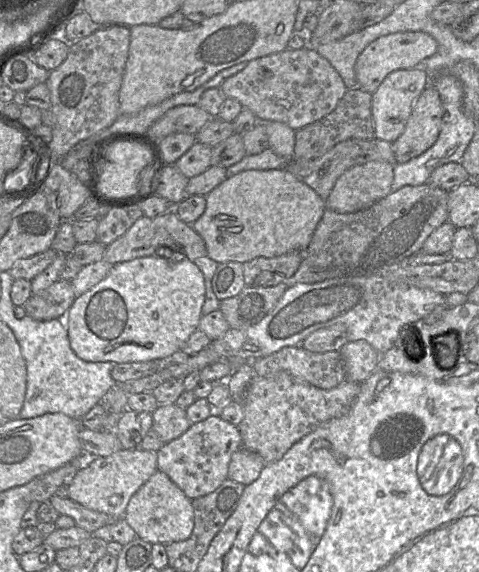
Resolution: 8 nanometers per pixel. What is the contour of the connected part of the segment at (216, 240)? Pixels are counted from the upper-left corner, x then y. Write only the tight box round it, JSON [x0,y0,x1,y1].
[192,169,326,264]

